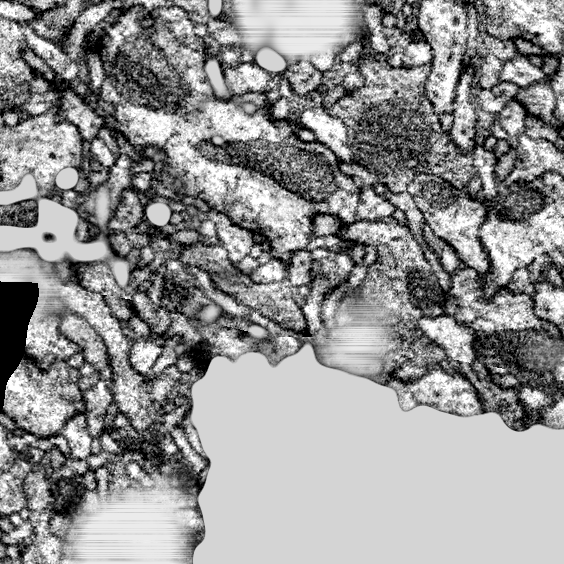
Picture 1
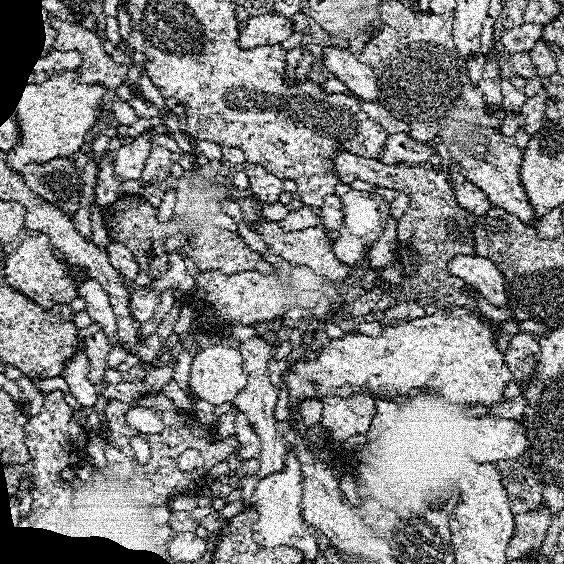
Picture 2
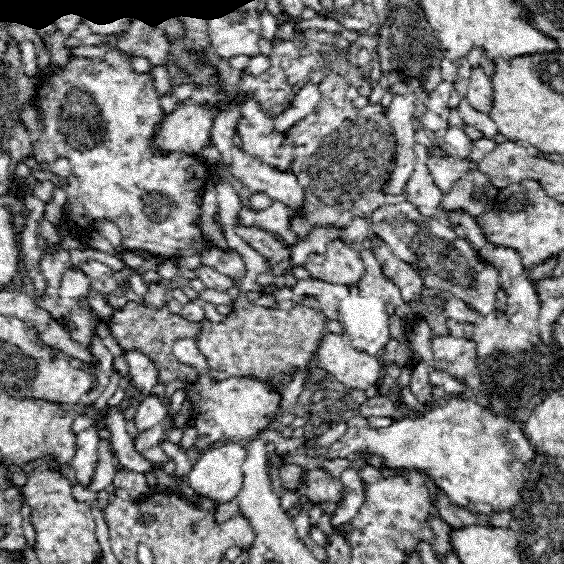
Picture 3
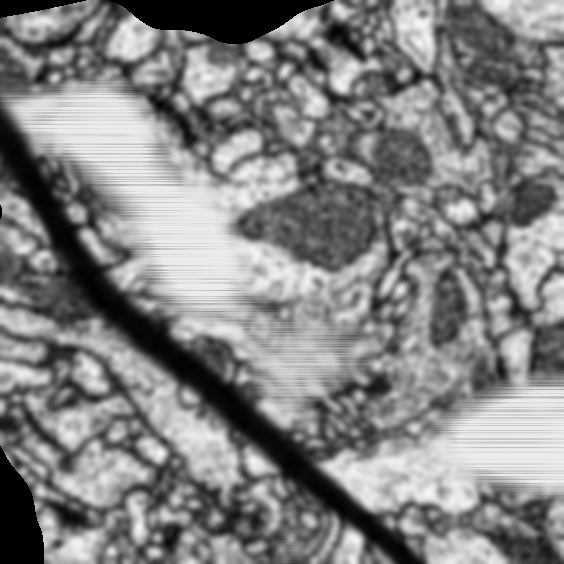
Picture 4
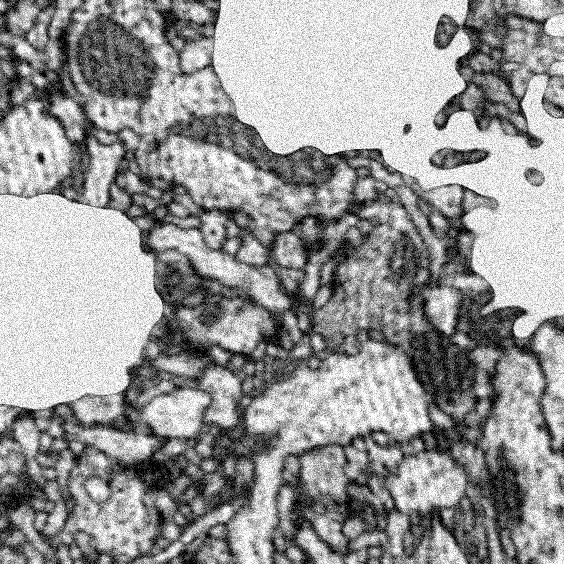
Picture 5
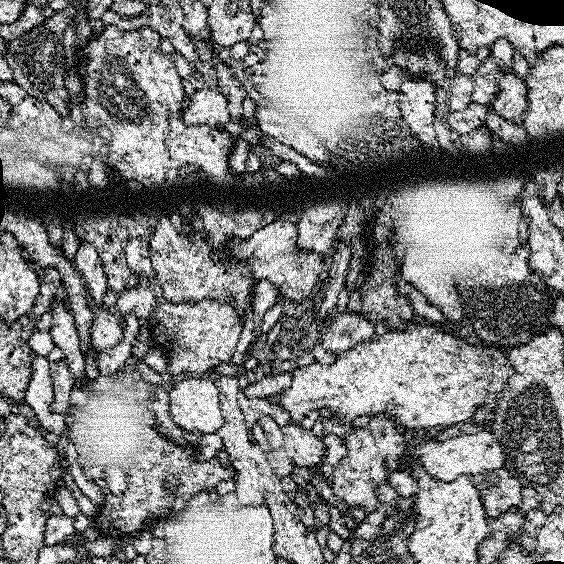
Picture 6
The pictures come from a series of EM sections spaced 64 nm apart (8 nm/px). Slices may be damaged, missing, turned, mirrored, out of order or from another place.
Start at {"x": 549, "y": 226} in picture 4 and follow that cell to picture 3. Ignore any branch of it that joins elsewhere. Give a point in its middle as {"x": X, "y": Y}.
{"x": 523, "y": 218}

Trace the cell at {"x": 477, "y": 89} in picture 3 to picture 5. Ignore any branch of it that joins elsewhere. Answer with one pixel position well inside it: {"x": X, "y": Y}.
{"x": 495, "y": 89}

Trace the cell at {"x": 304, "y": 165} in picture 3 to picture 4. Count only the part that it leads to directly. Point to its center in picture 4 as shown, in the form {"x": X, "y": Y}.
{"x": 419, "y": 151}

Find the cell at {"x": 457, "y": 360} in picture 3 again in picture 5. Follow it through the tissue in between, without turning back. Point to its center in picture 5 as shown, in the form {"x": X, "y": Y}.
{"x": 443, "y": 303}

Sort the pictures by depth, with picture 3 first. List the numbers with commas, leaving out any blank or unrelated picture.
3, 6, 2, 1, 5, 4

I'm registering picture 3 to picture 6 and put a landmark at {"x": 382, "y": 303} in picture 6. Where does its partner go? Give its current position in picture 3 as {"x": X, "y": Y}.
{"x": 423, "y": 387}

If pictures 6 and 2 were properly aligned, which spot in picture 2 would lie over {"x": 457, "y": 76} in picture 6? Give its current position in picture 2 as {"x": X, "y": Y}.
{"x": 509, "y": 0}

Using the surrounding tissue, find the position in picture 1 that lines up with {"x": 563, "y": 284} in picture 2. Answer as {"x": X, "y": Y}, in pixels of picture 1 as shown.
{"x": 528, "y": 343}

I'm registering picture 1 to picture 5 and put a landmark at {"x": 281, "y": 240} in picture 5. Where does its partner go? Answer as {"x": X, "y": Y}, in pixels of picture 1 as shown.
{"x": 299, "y": 263}

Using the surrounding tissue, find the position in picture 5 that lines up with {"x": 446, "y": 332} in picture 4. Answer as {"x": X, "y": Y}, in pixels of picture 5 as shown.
{"x": 394, "y": 272}

